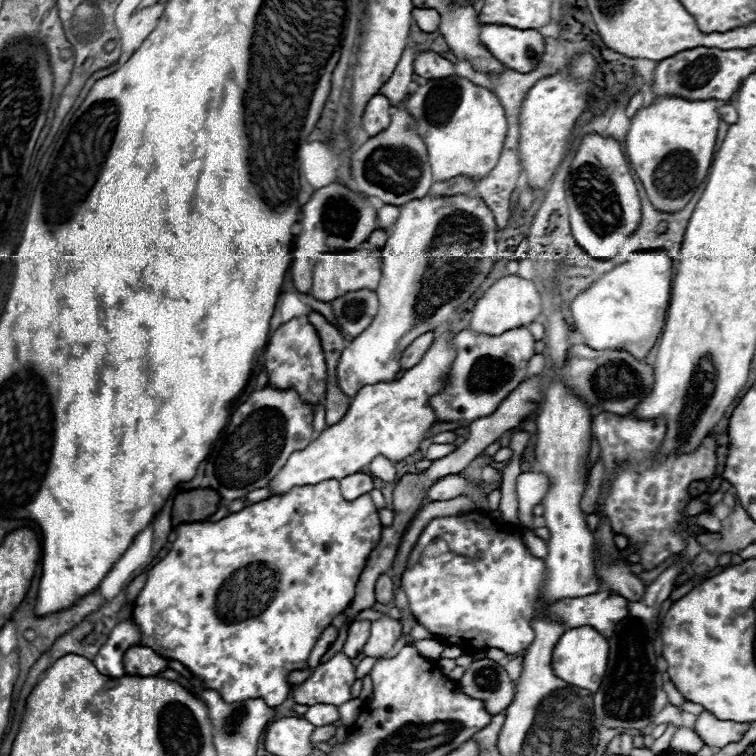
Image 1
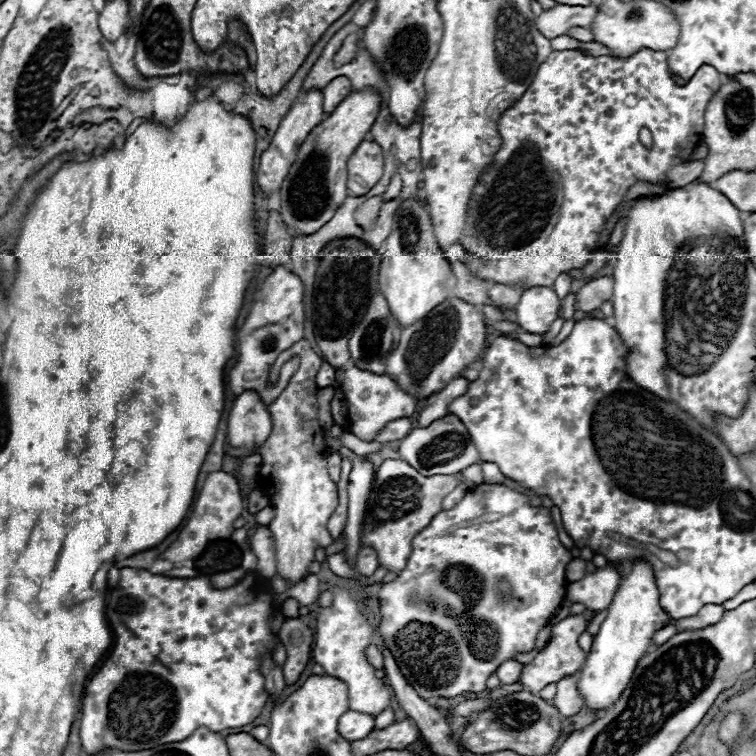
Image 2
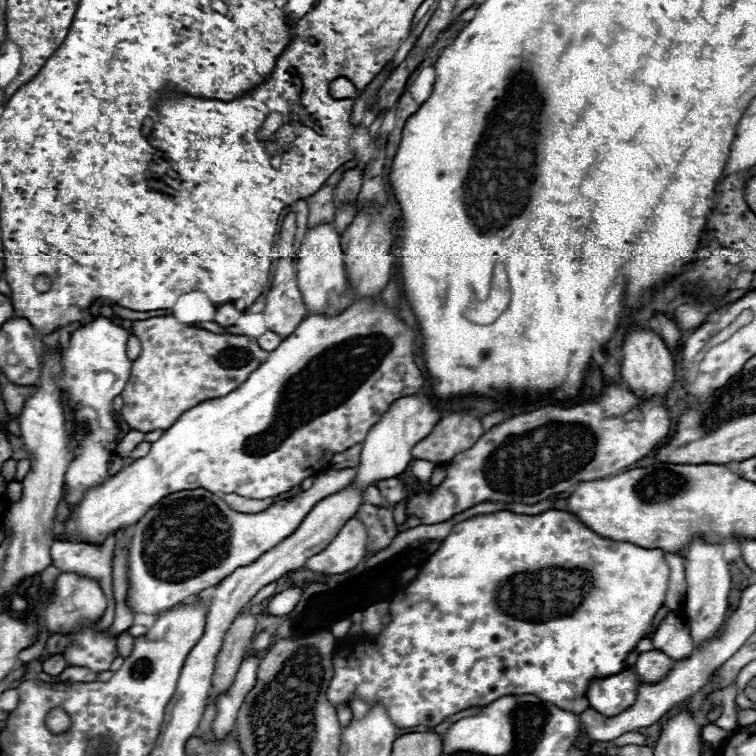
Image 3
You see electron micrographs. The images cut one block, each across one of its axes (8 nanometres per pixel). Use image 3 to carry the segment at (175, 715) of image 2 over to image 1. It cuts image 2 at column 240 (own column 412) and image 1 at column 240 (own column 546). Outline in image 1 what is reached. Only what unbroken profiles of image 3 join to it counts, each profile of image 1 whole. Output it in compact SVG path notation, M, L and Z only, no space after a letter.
M326 480L326 482L314 484L314 486L292 488L284 496L266 498L266 500L256 502L252 506L246 506L240 512L234 512L218 522L180 524L176 528L176 540L172 542L170 552L148 572L146 584L144 584L142 592L138 594L136 604L134 604L132 620L134 620L134 624L140 626L140 632L142 632L140 644L152 648L158 656L182 662L194 676L204 680L206 688L216 690L222 696L222 700L228 704L262 698L268 706L276 708L288 698L288 694L292 690L292 686L286 682L288 674L292 670L308 668L306 666L308 656L310 656L316 640L324 632L324 628L328 628L332 624L332 620L338 614L342 614L348 608L348 604L354 600L356 580L360 578L360 572L364 570L364 564L368 562L372 548L376 548L376 544L380 542L380 534L382 534L382 524L378 518L378 508L374 506L370 494L364 494L364 496L348 502L342 498L340 486L336 480Z

